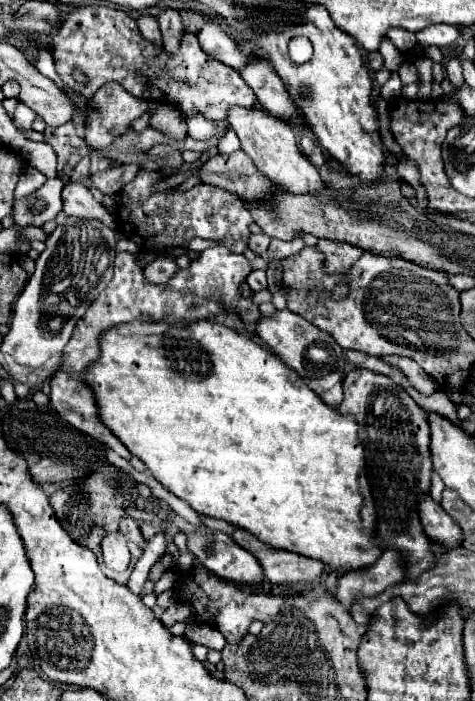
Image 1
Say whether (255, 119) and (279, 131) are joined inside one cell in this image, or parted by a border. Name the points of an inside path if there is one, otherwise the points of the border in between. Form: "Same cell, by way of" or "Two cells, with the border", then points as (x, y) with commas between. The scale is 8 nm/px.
Same cell, by way of (266, 131)

